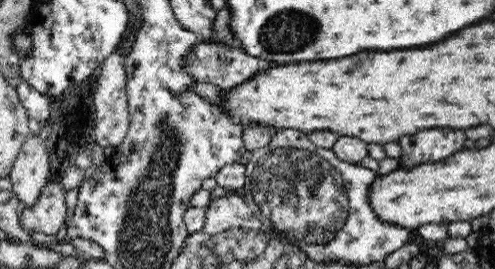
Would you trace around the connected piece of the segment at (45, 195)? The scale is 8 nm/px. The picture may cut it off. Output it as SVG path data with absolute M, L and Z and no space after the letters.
M48 180L40 194L40 198L31 207L22 210L19 222L22 228L48 234L56 235L65 224L66 212L66 191L61 183Z

